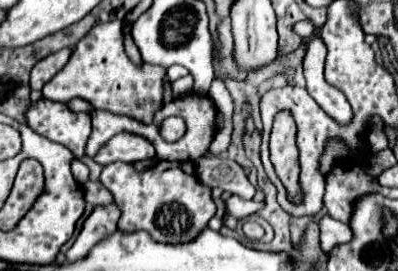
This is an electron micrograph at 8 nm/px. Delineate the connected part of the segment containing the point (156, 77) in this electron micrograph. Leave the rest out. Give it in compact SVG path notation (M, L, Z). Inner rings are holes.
M108 21L90 29L90 33L74 47L72 61L48 81L42 95L50 101L66 103L74 97L86 99L94 109L128 115L142 123L152 123L154 113L164 105L166 69L160 65L134 65L124 53L123 22Z

